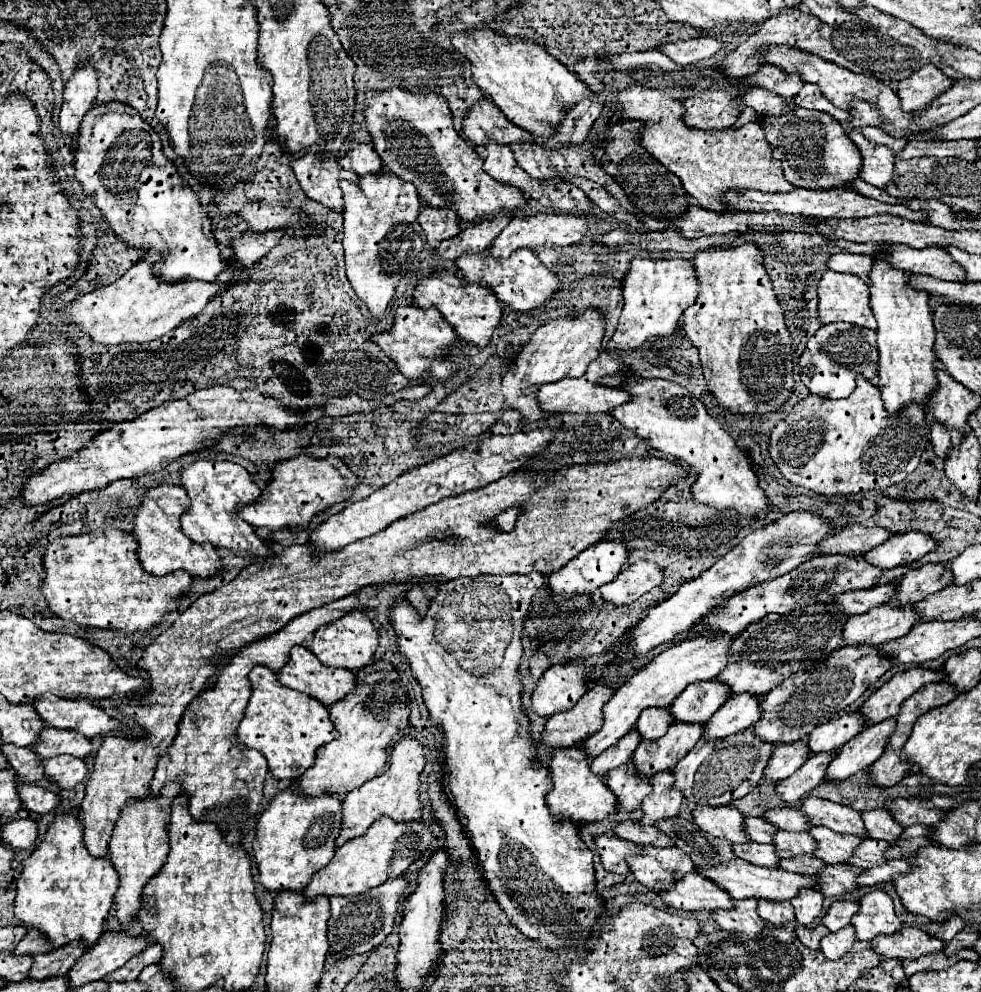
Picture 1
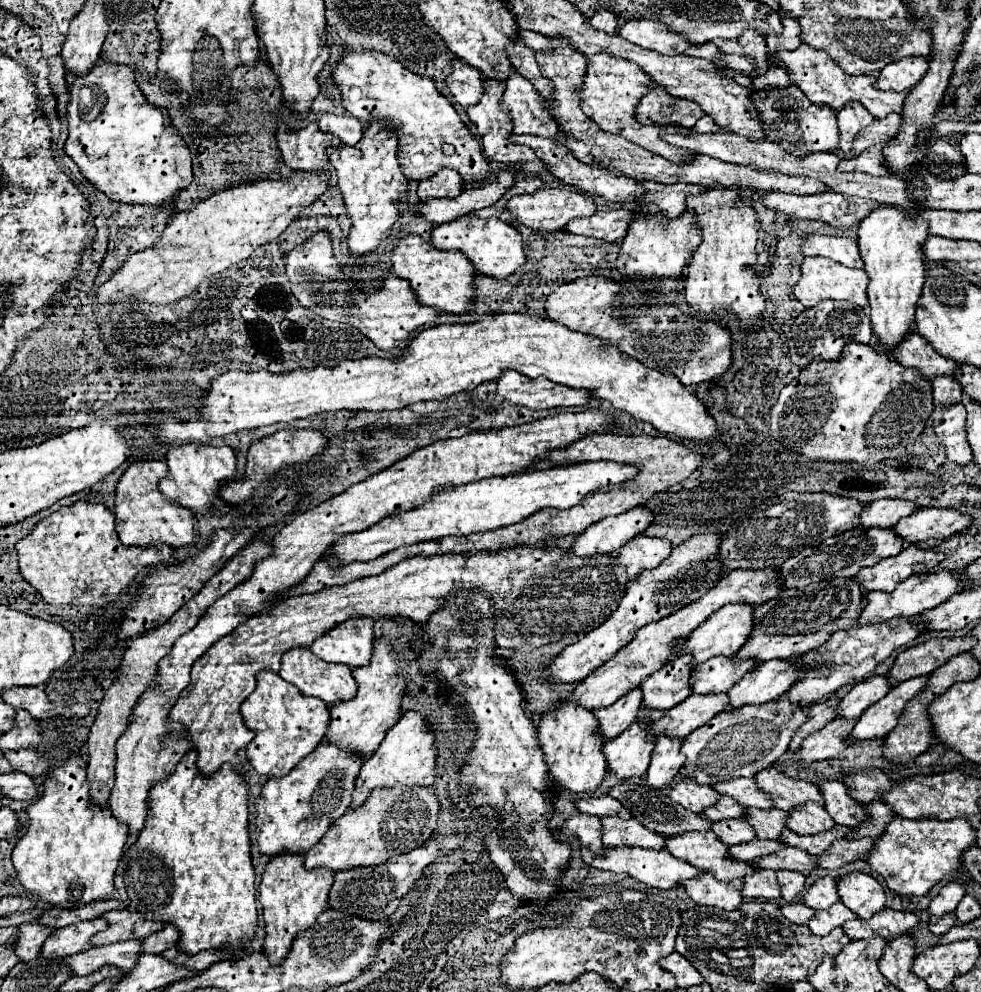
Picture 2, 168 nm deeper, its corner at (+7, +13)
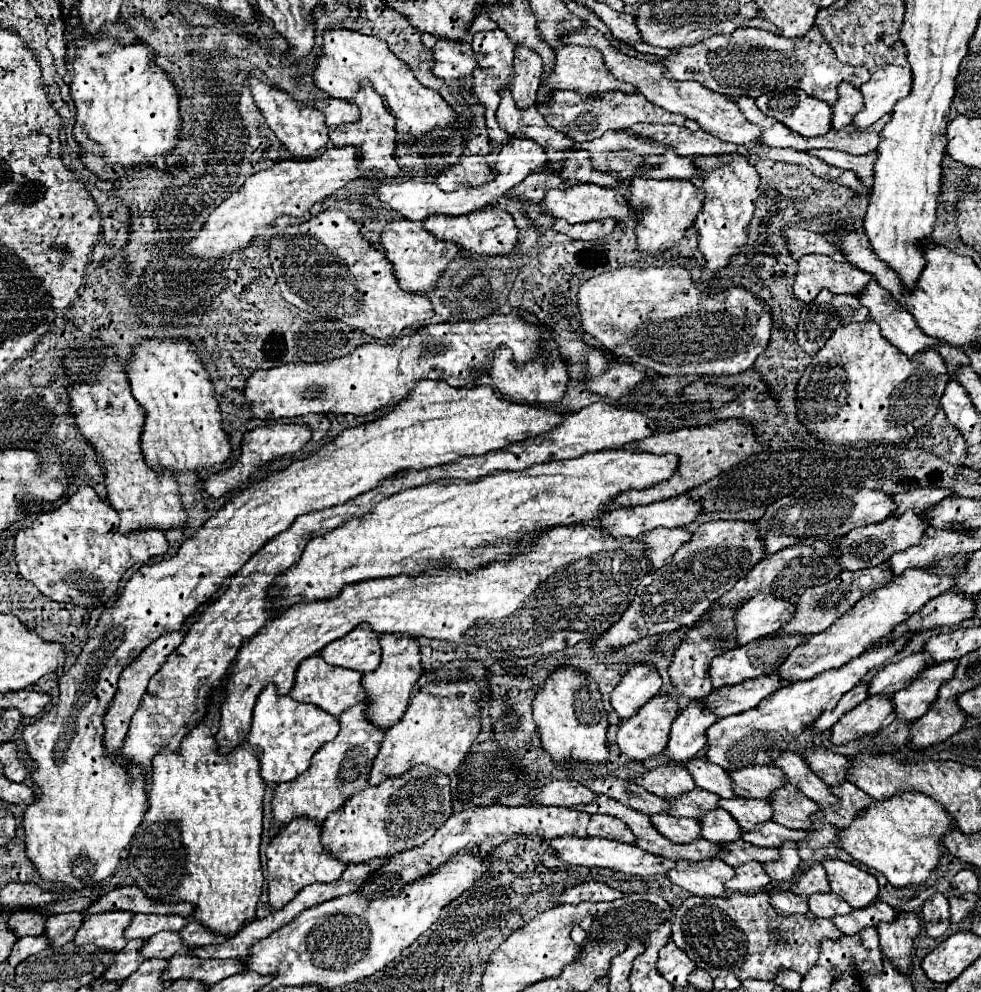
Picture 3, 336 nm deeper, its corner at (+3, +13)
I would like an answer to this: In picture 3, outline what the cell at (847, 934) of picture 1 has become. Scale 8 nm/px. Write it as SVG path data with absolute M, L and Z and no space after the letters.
M814 893L814 897L808 899L808 905L816 917L824 919L830 919L834 915L848 915L852 911L852 907L836 893Z

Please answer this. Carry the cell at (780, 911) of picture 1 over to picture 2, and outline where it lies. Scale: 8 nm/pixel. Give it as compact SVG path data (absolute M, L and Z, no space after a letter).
M758 869L754 875L748 875L744 879L742 887L742 897L744 899L754 899L754 901L780 901L780 885L776 881L776 871L772 869Z

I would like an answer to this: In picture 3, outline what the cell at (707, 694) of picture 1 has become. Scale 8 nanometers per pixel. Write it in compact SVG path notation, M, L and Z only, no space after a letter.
M776 631L770 637L762 637L758 641L752 641L750 645L742 645L742 647L736 647L732 651L726 651L724 655L714 657L714 661L710 665L712 685L714 687L738 685L738 683L742 683L746 679L756 679L756 677L762 677L762 675L770 675L804 641L806 641L806 637L802 637L800 633L782 633L782 631Z

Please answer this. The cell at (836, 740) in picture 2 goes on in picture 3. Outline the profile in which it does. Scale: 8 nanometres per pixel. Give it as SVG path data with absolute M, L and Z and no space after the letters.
M874 695L848 711L834 727L832 727L832 743L844 745L862 735L876 733L888 727L896 719L890 695Z

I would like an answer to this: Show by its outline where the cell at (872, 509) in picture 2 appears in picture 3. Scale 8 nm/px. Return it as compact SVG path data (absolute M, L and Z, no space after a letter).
M922 487L922 489L914 489L914 491L906 491L900 495L894 495L894 501L898 503L898 509L894 511L894 515L902 515L908 509L912 509L914 513L924 513L930 507L934 507L936 503L940 503L944 497L950 497L950 489L942 489L942 487Z

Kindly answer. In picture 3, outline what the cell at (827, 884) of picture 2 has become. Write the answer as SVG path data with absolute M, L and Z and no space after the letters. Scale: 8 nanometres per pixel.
M820 863L810 865L804 873L800 873L792 883L790 883L790 891L802 895L802 897L810 897L812 893L830 893L830 885L826 879L826 871Z

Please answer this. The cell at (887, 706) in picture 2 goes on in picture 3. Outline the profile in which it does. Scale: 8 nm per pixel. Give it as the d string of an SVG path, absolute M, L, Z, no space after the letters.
M942 661L938 665L926 667L906 689L892 695L894 709L900 721L920 719L934 699L938 697L938 689L954 677L958 661Z

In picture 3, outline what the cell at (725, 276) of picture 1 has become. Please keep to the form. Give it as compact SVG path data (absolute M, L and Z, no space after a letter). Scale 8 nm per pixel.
M700 155L694 157L694 165L702 169L702 177L692 177L692 183L706 193L704 207L694 221L694 227L700 235L700 251L706 257L702 283L706 287L712 287L714 283L710 281L710 275L722 269L730 261L730 257L744 247L744 241L748 237L748 225L752 221L758 199L760 175L750 165L748 157L742 155Z

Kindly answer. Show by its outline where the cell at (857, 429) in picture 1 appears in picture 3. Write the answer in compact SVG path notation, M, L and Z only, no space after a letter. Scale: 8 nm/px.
M868 319L864 323L840 325L830 341L812 357L796 389L796 407L800 419L804 419L805 415L802 424L810 429L813 437L822 441L888 441L902 447L922 425L926 425L936 415L948 379L950 373L938 349L924 349L922 353L918 353L918 357L906 357L904 353L898 353L898 349L894 349L894 345L890 345L886 337L882 337L878 325Z

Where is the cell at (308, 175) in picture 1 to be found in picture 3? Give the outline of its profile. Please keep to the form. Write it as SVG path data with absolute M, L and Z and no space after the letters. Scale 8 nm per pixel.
M250 77L250 89L252 89L252 97L254 97L256 107L264 115L264 119L270 125L270 129L274 131L274 135L286 145L286 149L290 153L294 153L300 159L308 159L324 149L324 145L328 143L328 127L326 127L322 113L318 113L318 109L314 105L300 103L292 95L288 95L286 91L270 87L256 77Z

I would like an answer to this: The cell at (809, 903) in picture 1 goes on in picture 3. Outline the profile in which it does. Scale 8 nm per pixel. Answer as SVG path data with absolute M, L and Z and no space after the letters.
M782 845L778 847L778 851L782 853L782 857L778 861L770 861L764 865L766 873L772 879L794 879L798 873L798 865L800 865L800 857L798 857L798 847L796 845Z

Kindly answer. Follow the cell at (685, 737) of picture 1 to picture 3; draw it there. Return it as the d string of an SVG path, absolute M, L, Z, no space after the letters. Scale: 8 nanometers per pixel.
M778 673L772 675L762 675L758 679L742 681L738 685L722 687L718 693L710 693L706 697L706 707L716 713L718 717L728 717L736 715L748 709L758 707L758 703L778 689L786 687L786 679L782 679Z

